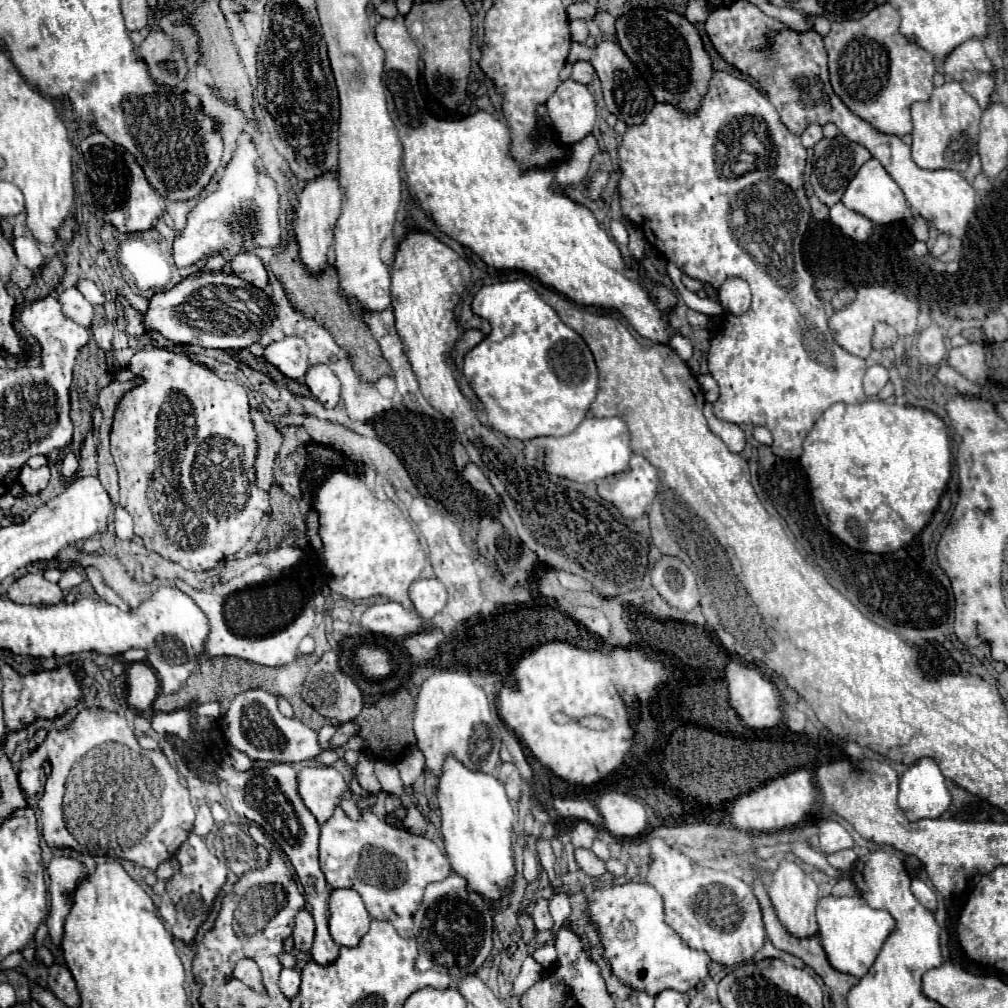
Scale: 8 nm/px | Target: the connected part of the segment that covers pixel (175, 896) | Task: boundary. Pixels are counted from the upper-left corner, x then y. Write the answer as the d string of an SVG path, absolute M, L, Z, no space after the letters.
M193 832L181 844L175 858L179 860L179 870L171 876L171 880L167 880L165 892L161 896L161 904L157 906L157 914L165 922L165 928L177 940L185 944L193 944L199 926L207 920L207 914L213 908L215 896L219 894L219 890L227 880L227 866L215 854L211 854L209 848L205 846L205 840Z

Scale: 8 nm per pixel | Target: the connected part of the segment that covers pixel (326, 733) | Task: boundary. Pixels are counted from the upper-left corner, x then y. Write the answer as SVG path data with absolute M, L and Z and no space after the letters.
M325 724L319 732L317 732L317 736L319 736L319 744L321 744L321 748L329 748L329 744L331 744L331 738L333 738L333 734L335 734L335 726L331 726L331 724Z

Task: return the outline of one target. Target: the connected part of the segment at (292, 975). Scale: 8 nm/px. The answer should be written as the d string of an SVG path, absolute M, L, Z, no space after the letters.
M281 970L281 976L279 976L279 986L281 986L281 992L291 1000L297 992L299 992L299 984L301 984L301 976L299 972L295 970Z

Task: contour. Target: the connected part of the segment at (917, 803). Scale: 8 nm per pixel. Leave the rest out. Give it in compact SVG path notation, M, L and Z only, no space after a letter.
M921 758L899 778L899 806L909 820L939 818L951 804L951 794L937 762Z

